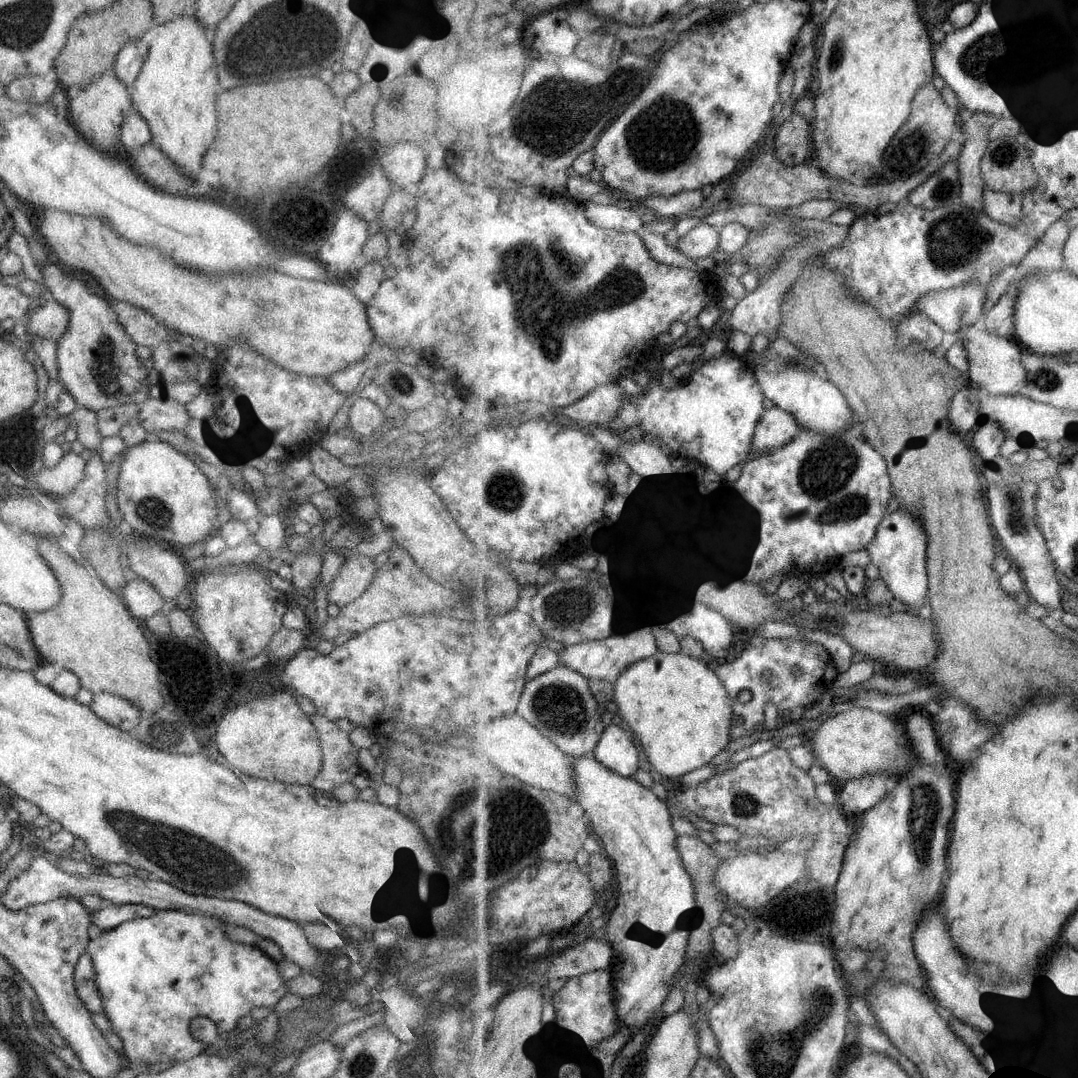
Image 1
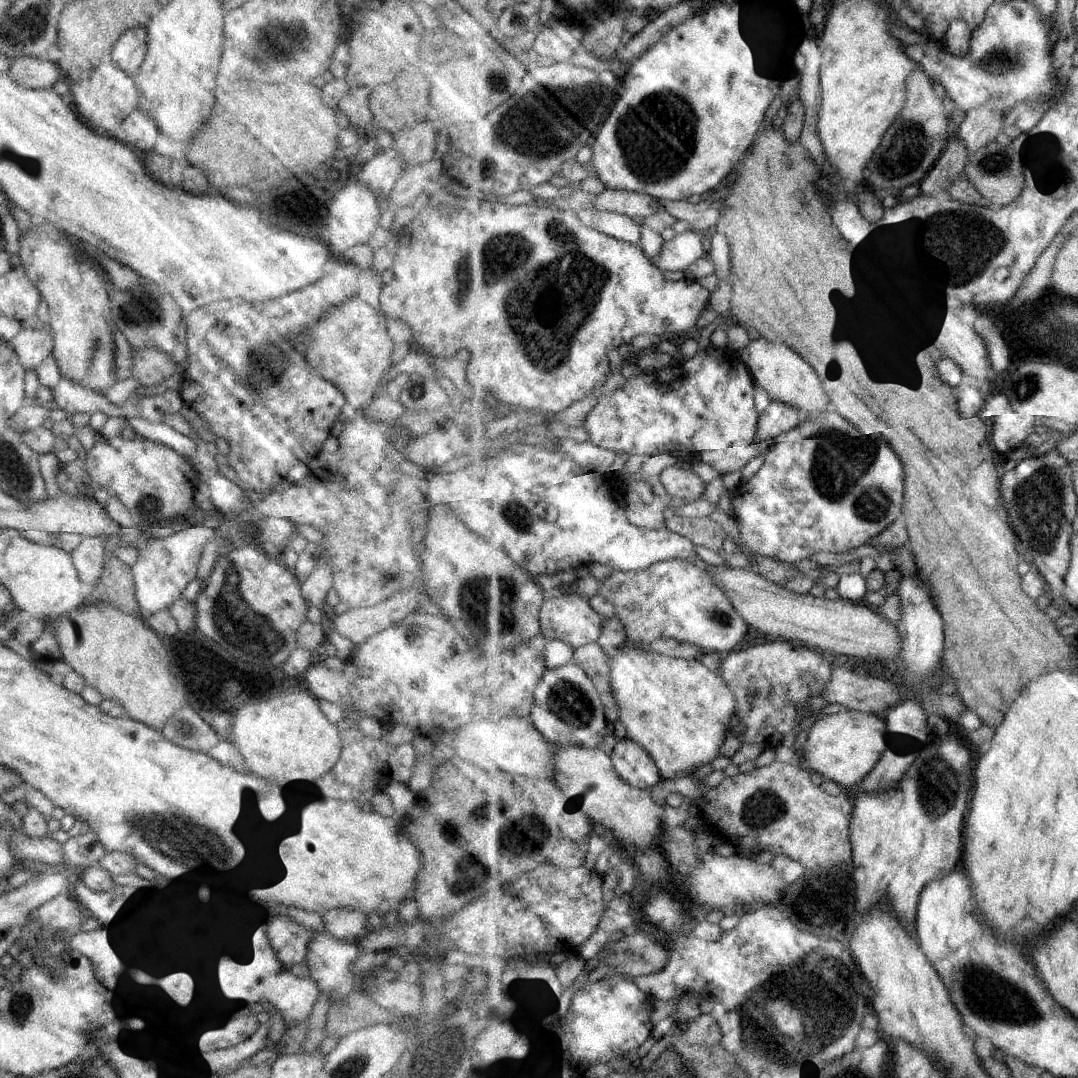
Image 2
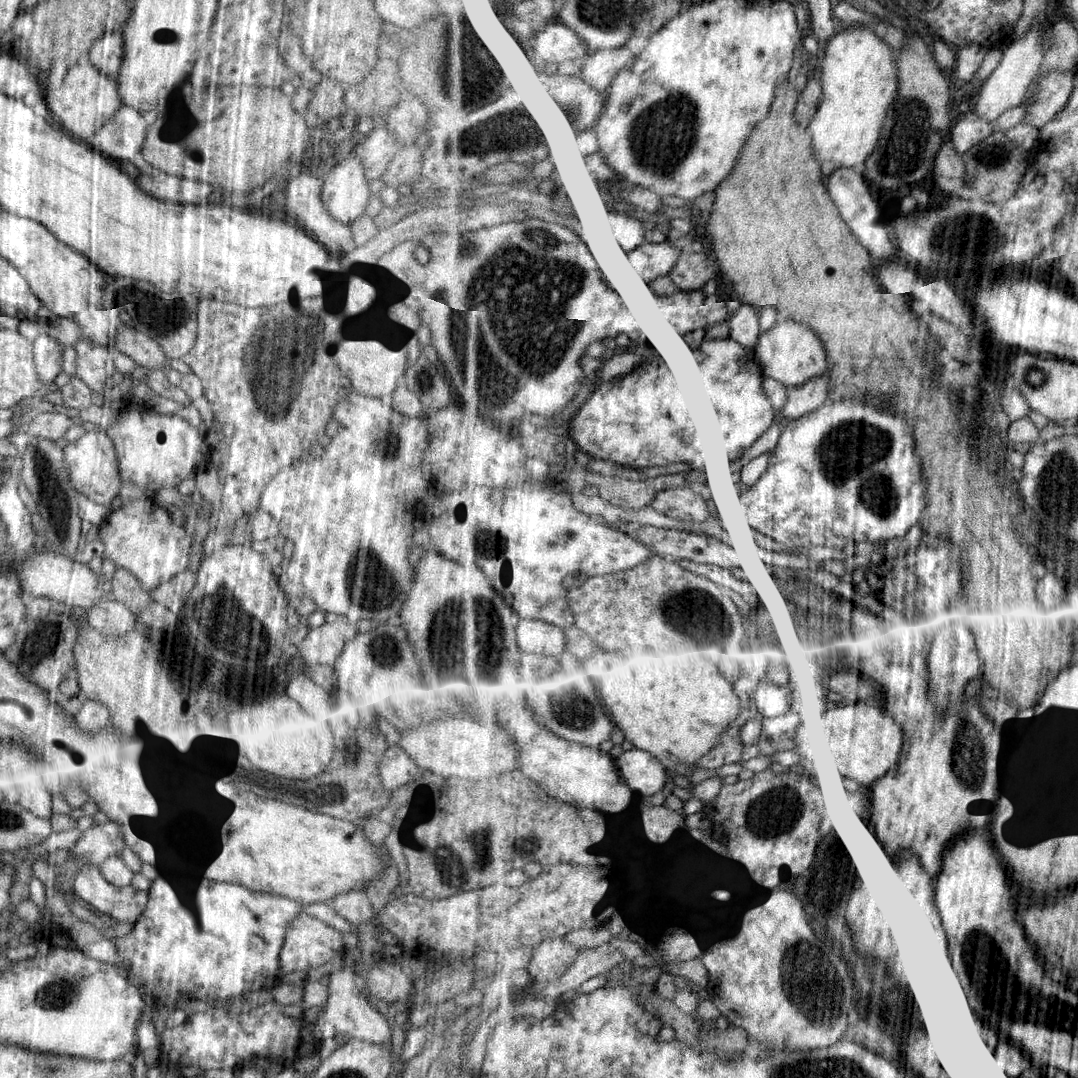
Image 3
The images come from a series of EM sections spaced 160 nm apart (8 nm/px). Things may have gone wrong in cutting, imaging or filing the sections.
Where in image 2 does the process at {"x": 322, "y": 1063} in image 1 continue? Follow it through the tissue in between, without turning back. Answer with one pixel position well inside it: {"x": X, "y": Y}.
{"x": 289, "y": 1075}

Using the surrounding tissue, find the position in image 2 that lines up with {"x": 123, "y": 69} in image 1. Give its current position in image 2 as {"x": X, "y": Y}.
{"x": 118, "y": 76}

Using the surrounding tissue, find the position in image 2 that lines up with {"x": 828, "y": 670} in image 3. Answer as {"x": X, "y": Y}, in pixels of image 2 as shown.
{"x": 797, "y": 672}

